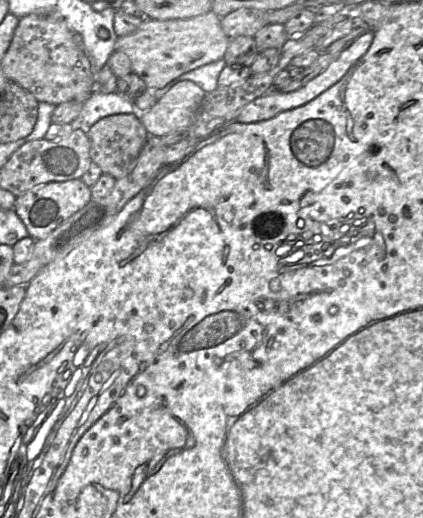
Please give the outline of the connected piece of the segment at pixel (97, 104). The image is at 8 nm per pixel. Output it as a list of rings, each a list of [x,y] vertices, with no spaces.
[[[94,91],[82,107],[78,117],[71,123],[73,129],[80,129],[86,134],[101,118],[114,114],[135,113],[134,98],[117,92],[102,93]]]

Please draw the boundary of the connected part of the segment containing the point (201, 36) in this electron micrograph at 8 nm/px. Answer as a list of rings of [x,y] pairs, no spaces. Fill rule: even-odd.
[[[212,12],[190,18],[167,20],[145,17],[135,32],[117,37],[114,48],[115,51],[121,51],[128,56],[131,61],[132,73],[138,75],[145,82],[147,89],[161,89],[180,75],[224,57],[230,38],[223,32],[220,18]]]

